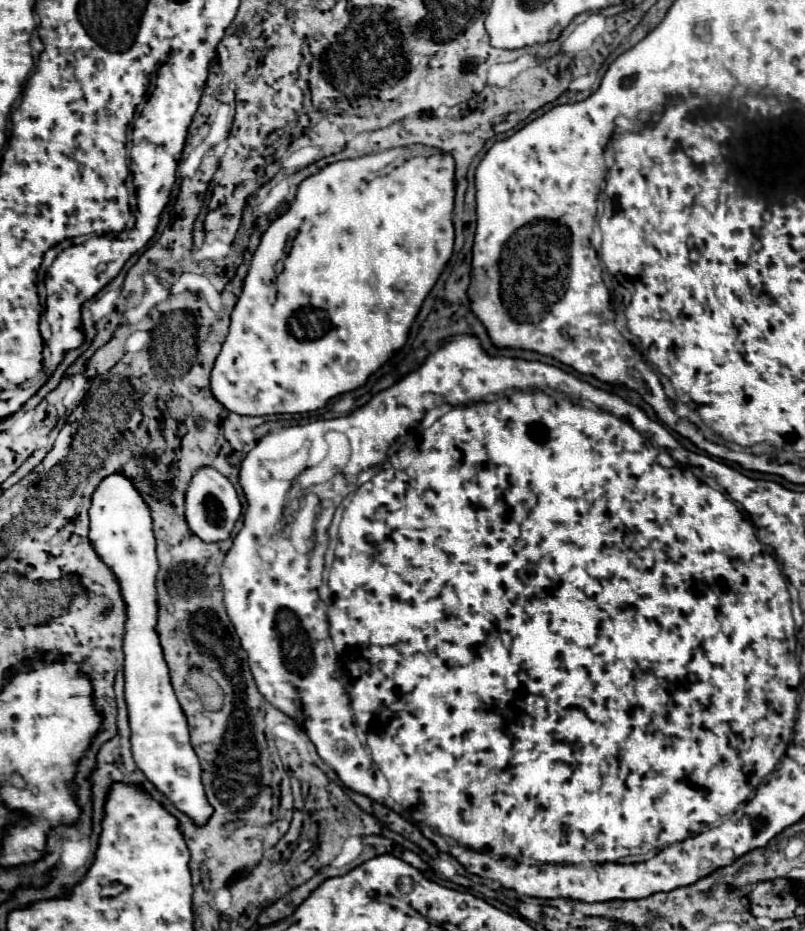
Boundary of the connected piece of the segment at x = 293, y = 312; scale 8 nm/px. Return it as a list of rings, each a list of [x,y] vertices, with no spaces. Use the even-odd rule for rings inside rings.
[[[413,144],[405,148],[391,148],[377,154],[367,154],[351,160],[339,160],[327,164],[317,174],[305,178],[299,188],[293,204],[285,214],[271,222],[267,232],[261,236],[261,244],[253,254],[249,274],[243,282],[243,292],[231,314],[231,326],[221,354],[215,360],[211,370],[211,392],[213,396],[229,410],[241,416],[263,416],[263,414],[303,414],[323,408],[331,398],[357,390],[365,386],[369,376],[377,372],[393,352],[397,352],[409,334],[409,328],[419,314],[419,308],[443,272],[445,264],[453,254],[453,200],[455,200],[455,160],[439,148],[429,148],[423,144]],[[369,164],[399,164],[387,174],[371,174]]]

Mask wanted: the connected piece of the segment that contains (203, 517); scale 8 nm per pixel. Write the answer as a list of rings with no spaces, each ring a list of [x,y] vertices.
[[[203,466],[191,478],[191,484],[185,494],[185,518],[193,534],[197,534],[203,542],[219,542],[229,538],[237,518],[242,515],[242,505],[237,498],[233,484],[219,474],[215,468]]]

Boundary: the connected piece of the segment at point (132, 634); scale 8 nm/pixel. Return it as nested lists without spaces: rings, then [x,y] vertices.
[[[109,474],[93,492],[91,502],[91,544],[95,552],[109,564],[121,584],[121,594],[127,604],[125,626],[125,698],[131,724],[131,746],[135,764],[143,774],[187,816],[205,824],[209,818],[209,802],[201,784],[201,768],[197,754],[191,748],[185,714],[175,698],[169,682],[169,670],[163,660],[159,638],[155,632],[157,622],[157,556],[155,538],[151,528],[151,512],[133,482],[121,474]]]

